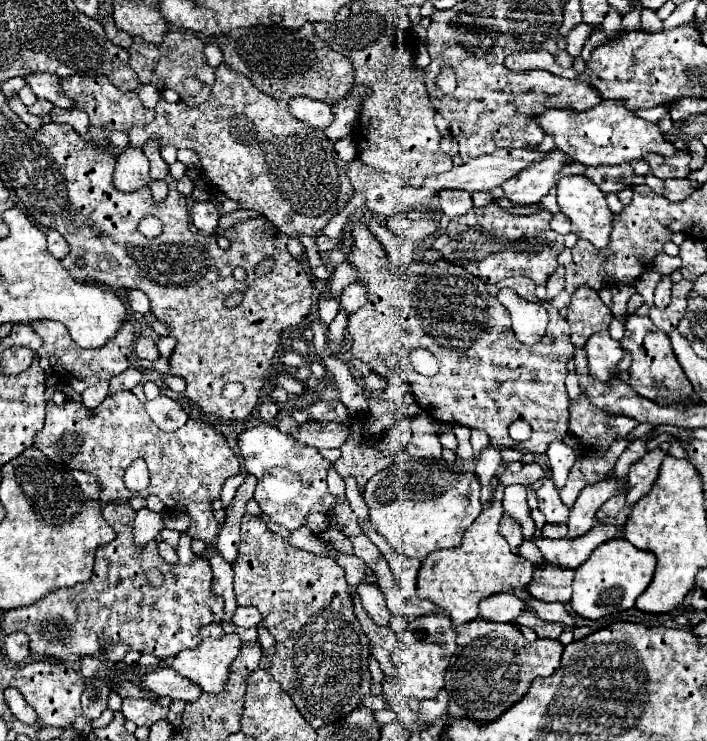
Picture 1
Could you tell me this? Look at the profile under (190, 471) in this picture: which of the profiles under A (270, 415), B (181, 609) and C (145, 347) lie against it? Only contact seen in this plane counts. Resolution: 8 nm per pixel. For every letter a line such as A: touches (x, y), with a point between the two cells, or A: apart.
A: apart
B: touches (114, 501)
C: apart

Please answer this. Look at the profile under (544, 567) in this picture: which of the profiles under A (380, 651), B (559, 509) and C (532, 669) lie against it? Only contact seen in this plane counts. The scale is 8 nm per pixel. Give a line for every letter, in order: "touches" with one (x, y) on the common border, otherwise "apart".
A: apart
B: apart
C: apart

